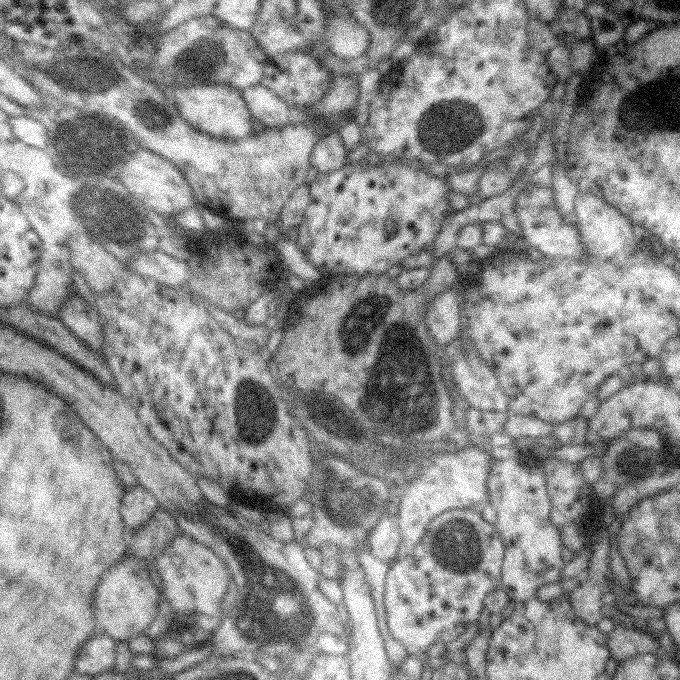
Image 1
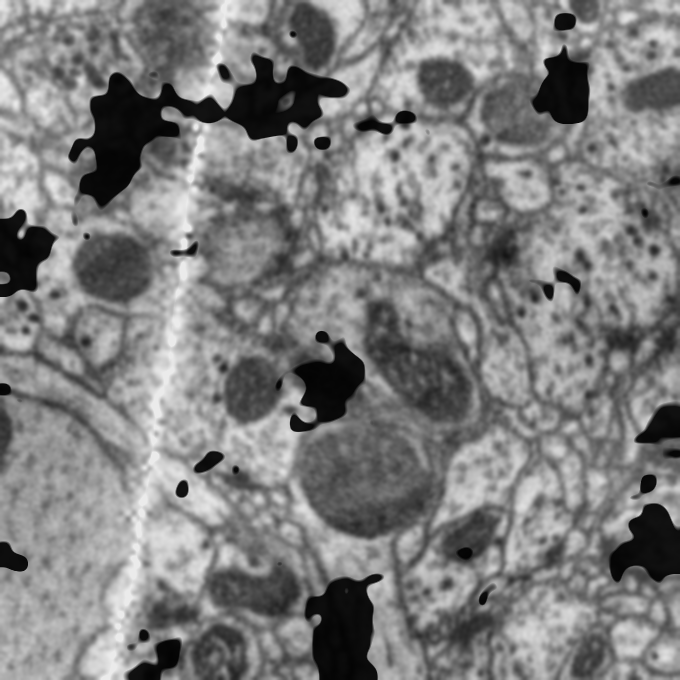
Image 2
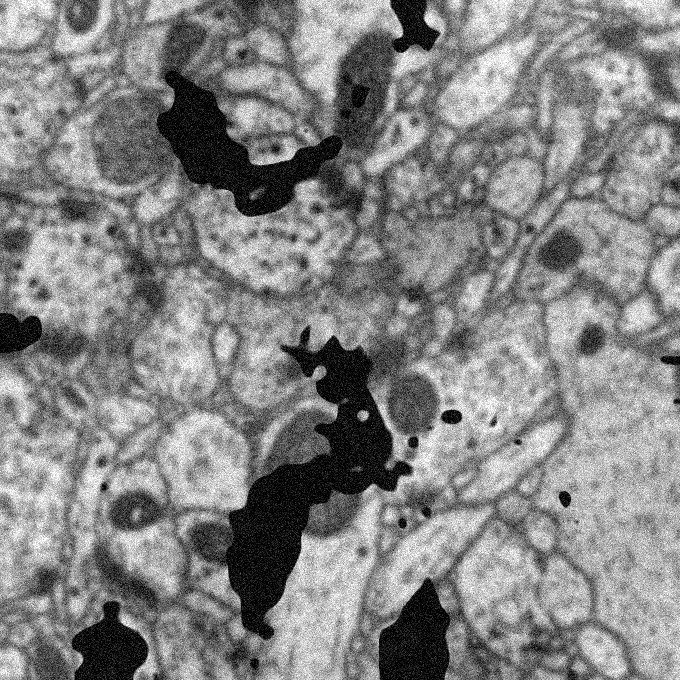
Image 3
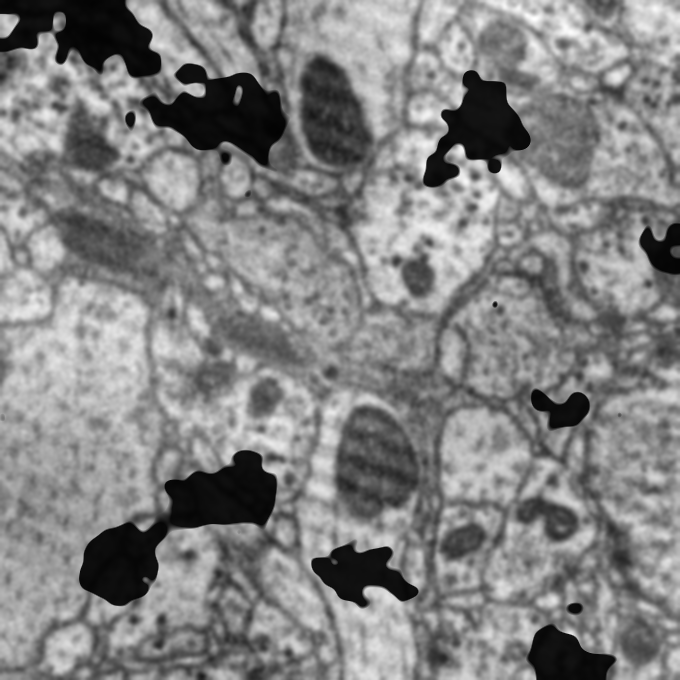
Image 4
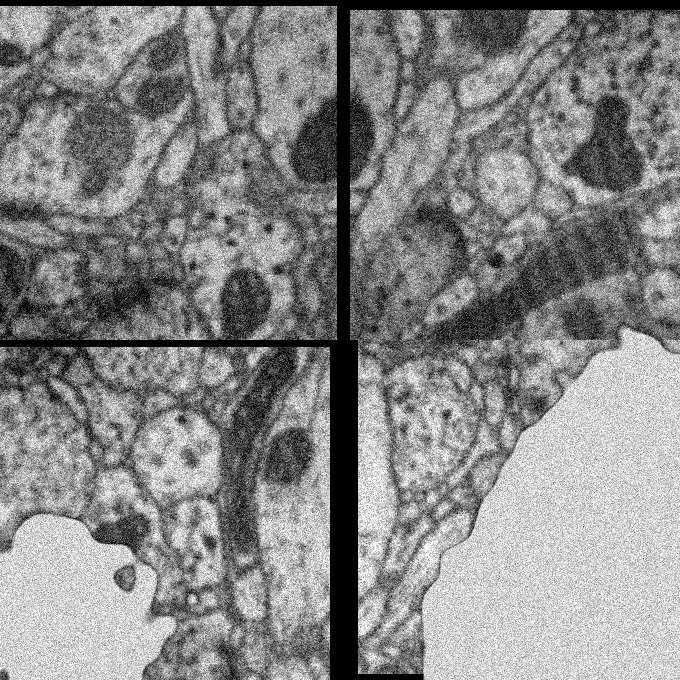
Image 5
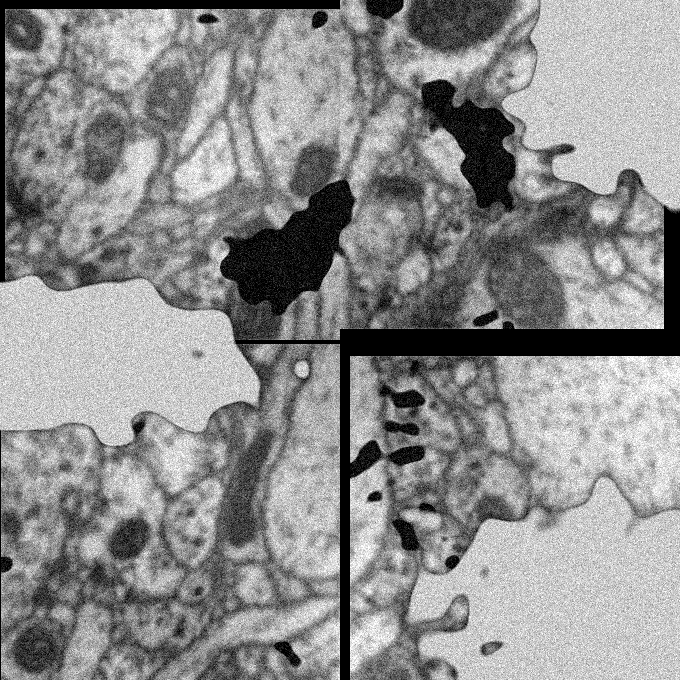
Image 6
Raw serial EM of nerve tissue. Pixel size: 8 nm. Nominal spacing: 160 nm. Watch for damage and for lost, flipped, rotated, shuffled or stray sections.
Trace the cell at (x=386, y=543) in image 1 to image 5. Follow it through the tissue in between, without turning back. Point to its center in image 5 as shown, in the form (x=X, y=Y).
(x=249, y=590)

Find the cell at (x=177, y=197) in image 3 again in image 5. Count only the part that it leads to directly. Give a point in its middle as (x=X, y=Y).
(x=179, y=151)

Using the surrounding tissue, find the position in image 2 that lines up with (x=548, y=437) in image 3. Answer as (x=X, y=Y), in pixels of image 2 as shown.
(x=135, y=448)

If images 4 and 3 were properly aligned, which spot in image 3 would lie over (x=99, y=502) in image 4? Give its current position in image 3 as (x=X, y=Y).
(x=580, y=502)

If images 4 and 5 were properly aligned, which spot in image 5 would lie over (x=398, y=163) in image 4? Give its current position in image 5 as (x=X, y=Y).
(x=277, y=169)

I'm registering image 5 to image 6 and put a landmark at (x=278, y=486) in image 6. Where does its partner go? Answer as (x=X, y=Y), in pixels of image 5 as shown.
(x=265, y=497)

